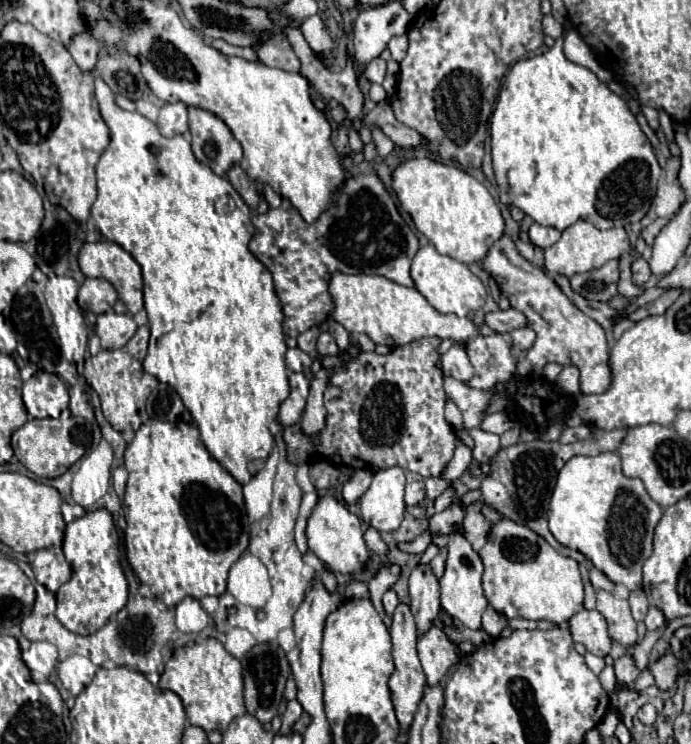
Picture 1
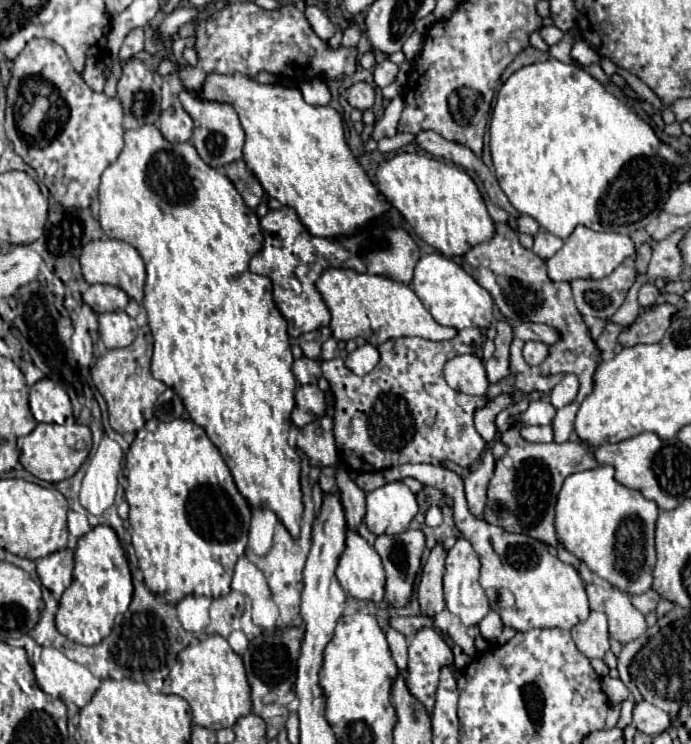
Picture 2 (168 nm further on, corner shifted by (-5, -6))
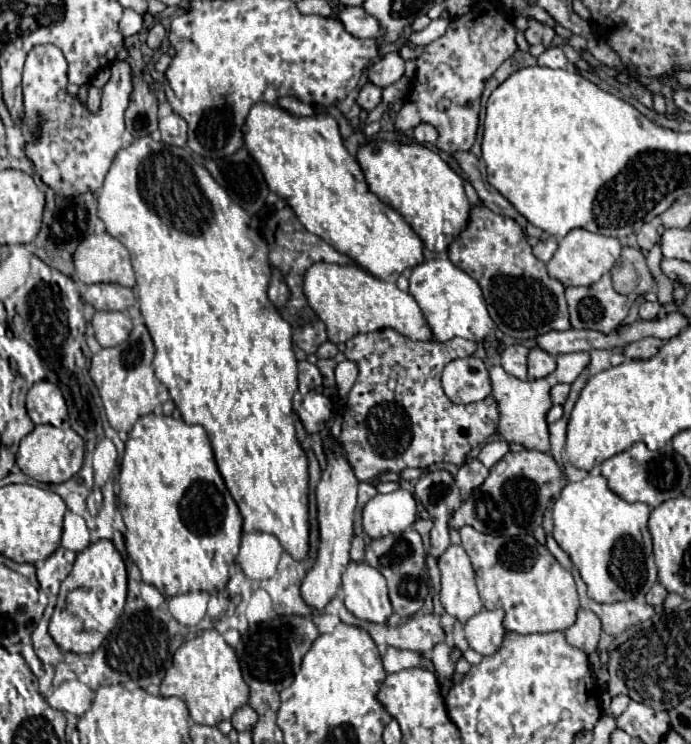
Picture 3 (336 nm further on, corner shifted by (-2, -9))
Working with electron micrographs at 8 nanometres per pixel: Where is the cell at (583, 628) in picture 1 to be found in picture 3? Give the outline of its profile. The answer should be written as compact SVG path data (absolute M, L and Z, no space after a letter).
M579 609L577 621L565 631L567 643L583 649L585 653L597 651L599 635L601 635L601 621L595 613L589 613L587 609Z

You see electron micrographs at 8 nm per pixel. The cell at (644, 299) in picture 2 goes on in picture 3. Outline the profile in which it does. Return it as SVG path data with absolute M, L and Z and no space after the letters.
M645 301L645 303L641 303L641 307L639 307L639 317L641 317L643 321L653 321L653 317L657 317L659 311L661 311L661 305L659 305L657 301L655 301L655 303Z

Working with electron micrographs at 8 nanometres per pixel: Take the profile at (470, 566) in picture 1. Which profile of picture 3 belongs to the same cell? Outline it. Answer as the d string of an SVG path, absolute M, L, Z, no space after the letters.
M449 545L441 559L441 605L445 611L465 623L469 617L483 611L483 601L477 593L475 573L469 555L461 545Z

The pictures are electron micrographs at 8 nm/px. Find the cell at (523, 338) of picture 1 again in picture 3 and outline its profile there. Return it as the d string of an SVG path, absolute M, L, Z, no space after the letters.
M543 349L529 351L529 379L547 377L549 373L553 373L555 367L557 367L555 357L549 355L547 351L543 351Z

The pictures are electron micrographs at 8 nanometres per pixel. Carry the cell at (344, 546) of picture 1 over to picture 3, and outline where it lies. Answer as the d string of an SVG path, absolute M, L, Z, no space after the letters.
M349 563L343 573L343 595L345 607L357 619L381 625L393 613L385 577L367 563Z

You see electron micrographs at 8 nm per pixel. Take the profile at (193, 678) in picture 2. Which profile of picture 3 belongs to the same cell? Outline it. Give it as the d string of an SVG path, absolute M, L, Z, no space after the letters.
M215 629L201 631L195 639L185 641L173 655L173 665L161 681L163 697L179 697L185 701L189 715L195 723L217 725L249 701L249 687L245 685L235 651L225 643L223 635Z

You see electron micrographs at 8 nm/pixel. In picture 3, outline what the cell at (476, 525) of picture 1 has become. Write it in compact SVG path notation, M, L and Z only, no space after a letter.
M467 459L461 467L459 467L459 473L455 475L455 481L457 481L457 487L461 491L461 497L467 499L469 493L479 487L485 477L489 475L489 469L479 461L479 459Z

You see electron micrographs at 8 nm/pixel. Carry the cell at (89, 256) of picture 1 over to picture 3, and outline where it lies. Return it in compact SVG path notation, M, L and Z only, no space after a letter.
M93 233L81 241L75 251L75 275L79 281L91 283L119 283L135 285L129 251L121 241L109 233Z

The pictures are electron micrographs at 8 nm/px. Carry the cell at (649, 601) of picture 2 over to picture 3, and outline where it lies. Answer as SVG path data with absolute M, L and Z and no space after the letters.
M653 585L653 589L647 593L647 603L649 605L653 605L653 607L657 607L657 605L661 605L663 601L665 601L665 597L667 597L667 589L663 587L663 585Z

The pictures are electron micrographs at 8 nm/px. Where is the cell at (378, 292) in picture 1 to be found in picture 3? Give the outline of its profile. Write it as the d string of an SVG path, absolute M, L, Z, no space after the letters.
M317 261L303 277L303 295L307 297L313 313L325 323L327 337L333 343L345 343L357 333L369 333L391 327L401 335L415 341L429 341L431 329L427 327L417 301L401 291L393 281L381 281L357 265L337 265Z

